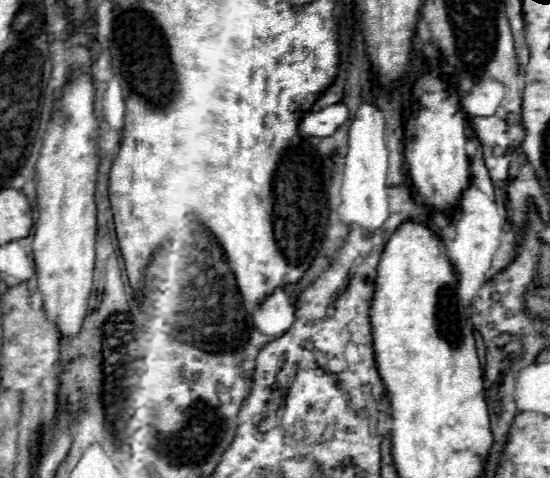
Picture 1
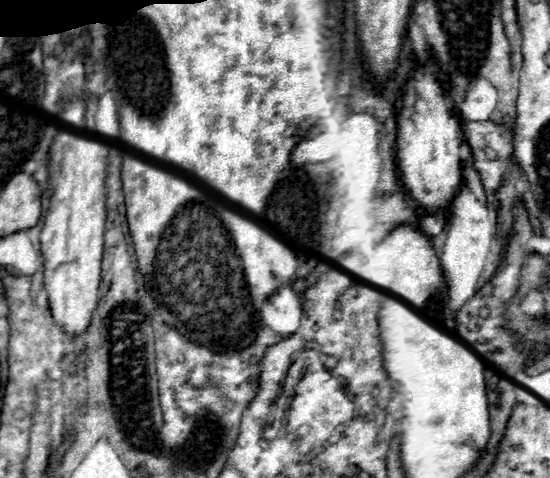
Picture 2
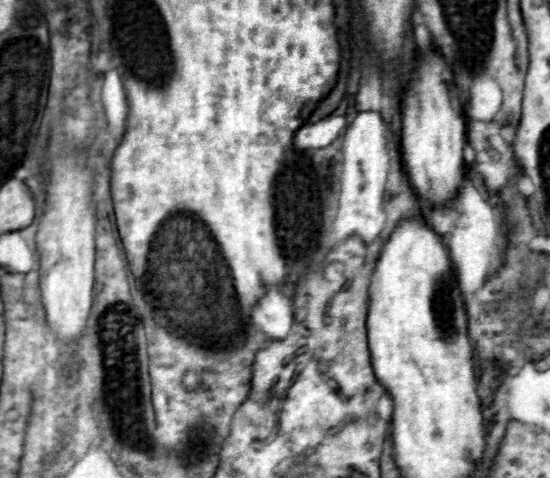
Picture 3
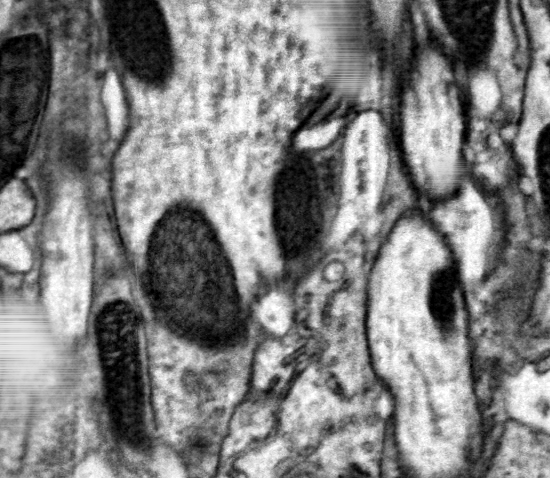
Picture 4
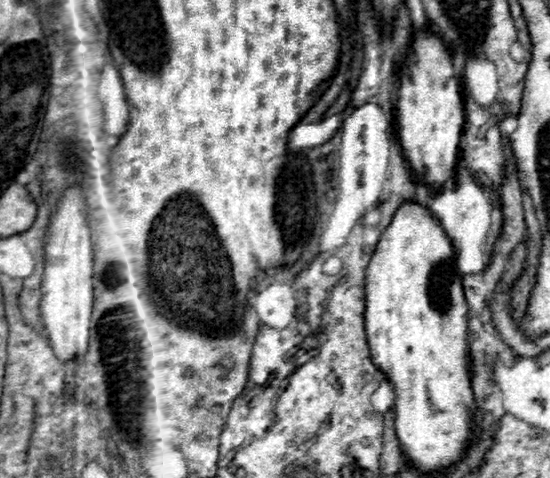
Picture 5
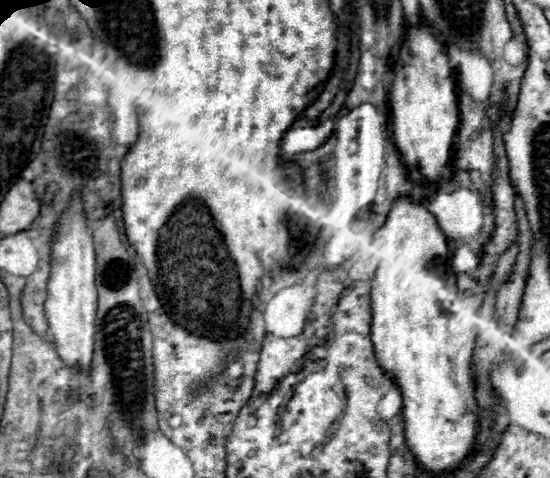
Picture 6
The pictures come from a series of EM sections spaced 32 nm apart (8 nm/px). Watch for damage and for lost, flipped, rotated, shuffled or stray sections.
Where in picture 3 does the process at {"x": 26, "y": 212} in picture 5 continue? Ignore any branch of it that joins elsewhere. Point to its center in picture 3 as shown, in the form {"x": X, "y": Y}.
{"x": 13, "y": 209}

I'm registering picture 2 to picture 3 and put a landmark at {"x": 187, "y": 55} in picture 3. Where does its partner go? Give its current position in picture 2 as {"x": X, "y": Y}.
{"x": 183, "y": 73}

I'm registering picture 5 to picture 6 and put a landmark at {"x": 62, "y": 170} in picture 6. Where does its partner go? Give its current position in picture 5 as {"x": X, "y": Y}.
{"x": 57, "y": 171}

